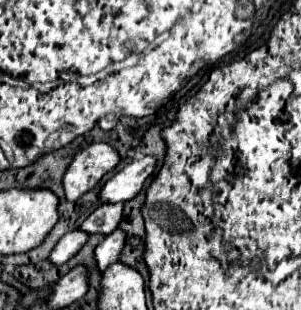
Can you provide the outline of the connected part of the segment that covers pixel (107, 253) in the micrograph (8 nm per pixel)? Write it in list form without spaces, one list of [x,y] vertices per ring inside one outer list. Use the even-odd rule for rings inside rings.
[[[117,228],[109,236],[105,236],[105,240],[95,248],[95,258],[97,258],[99,270],[107,270],[113,262],[119,260],[119,254],[125,246],[125,240],[127,240],[127,234],[121,228]]]

